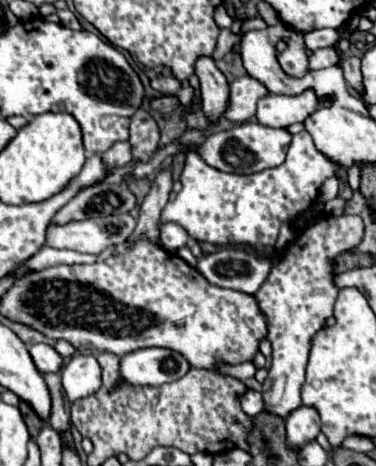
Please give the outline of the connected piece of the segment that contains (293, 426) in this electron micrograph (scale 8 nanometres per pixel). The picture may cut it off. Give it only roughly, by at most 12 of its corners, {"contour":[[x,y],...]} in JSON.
{"contour":[[301,406],[285,420],[285,442],[301,450],[315,440],[319,416]]}

